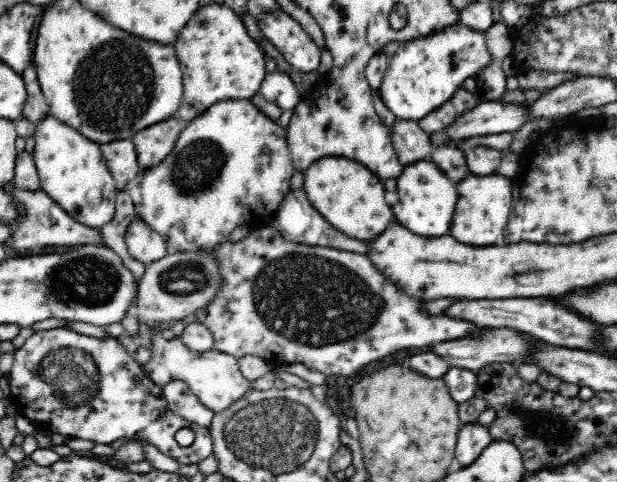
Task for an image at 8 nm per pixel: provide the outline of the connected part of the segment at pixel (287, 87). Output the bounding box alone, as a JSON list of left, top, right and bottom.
[260,71,302,109]

